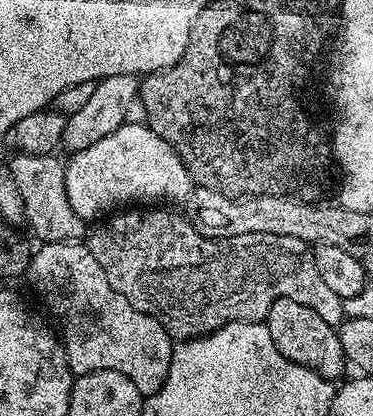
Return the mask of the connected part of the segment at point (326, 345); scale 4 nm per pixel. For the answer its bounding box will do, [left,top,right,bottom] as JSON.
[265,298,346,379]

